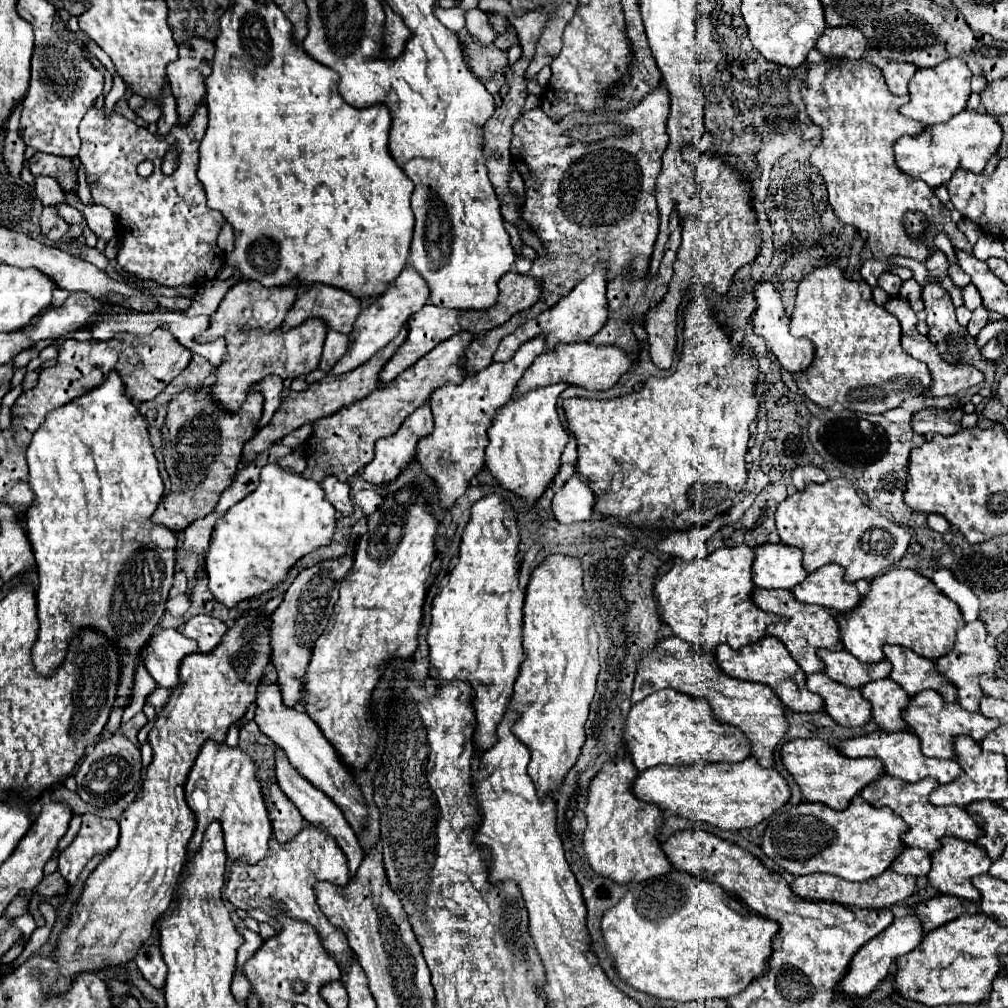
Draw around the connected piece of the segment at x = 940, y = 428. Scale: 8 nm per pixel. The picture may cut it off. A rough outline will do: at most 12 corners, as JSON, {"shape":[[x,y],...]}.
{"shape":[[923,409],[911,427],[923,437],[955,435],[963,409]]}

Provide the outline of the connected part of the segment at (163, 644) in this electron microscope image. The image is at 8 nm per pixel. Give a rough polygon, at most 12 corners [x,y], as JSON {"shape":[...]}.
{"shape":[[177,629],[155,633],[143,661],[159,687],[179,685],[179,663],[197,643]]}

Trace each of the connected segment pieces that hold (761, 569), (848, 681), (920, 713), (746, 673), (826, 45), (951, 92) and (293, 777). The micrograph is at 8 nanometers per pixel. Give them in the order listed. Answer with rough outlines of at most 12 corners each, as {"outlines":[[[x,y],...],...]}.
{"outlines":[[[755,547],[753,583],[793,589],[807,579],[801,551]],[[821,649],[825,675],[859,689],[891,673],[889,661],[861,663],[847,649]],[[927,689],[905,709],[923,755],[953,759],[953,741],[975,741],[997,719],[965,711]],[[777,637],[715,659],[735,679],[769,685],[785,707],[823,709],[805,671]],[[827,27],[815,49],[861,59],[867,39],[857,27]],[[963,59],[917,69],[899,113],[923,125],[965,109],[971,69]],[[275,757],[281,791],[303,819],[329,833],[343,849],[351,875],[363,861],[355,831],[339,807]]]}

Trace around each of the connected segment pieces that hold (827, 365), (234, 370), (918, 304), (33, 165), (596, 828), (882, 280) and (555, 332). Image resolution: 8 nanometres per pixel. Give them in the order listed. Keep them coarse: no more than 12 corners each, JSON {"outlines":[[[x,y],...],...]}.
{"outlines":[[[835,265],[797,289],[795,377],[821,407],[885,413],[931,387],[895,315]],[[327,327],[227,333],[211,397],[239,411],[269,375],[317,369]],[[915,279],[903,283],[901,299],[911,303],[913,311],[923,311],[921,285]],[[35,153],[29,171],[53,177],[65,193],[77,193],[71,159]],[[629,755],[587,791],[595,873],[641,883],[671,871],[663,813],[633,795]],[[883,273],[879,287],[891,297],[899,293],[901,277],[895,273]],[[603,263],[555,307],[515,329],[493,361],[525,341],[583,343],[607,321]]]}

